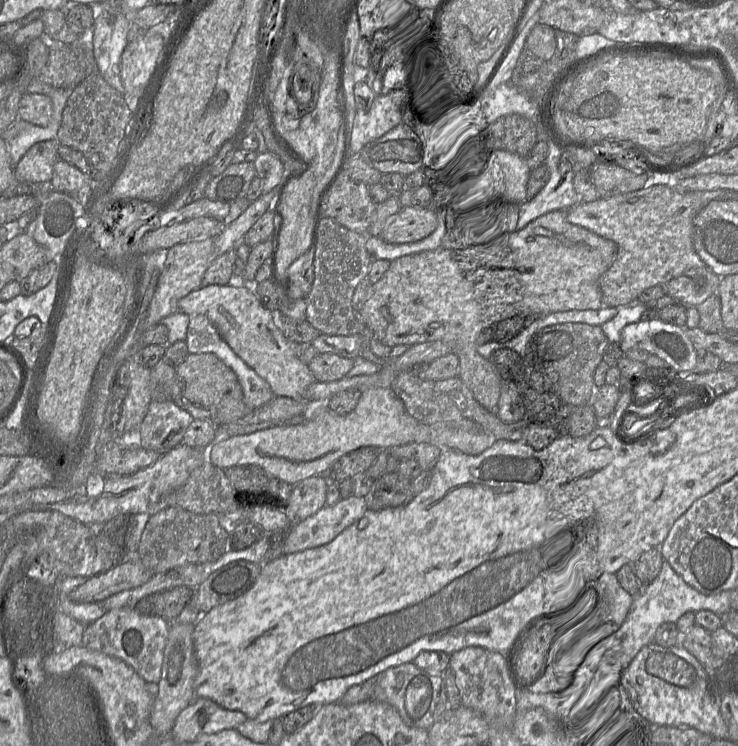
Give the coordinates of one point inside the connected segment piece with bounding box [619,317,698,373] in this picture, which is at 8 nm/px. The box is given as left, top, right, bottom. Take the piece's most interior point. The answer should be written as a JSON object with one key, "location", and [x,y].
{"location":[669,342]}

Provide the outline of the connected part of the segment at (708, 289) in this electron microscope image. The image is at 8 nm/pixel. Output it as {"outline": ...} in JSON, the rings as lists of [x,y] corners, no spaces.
{"outline":[[[708,267],[692,268],[668,281],[664,288],[666,295],[678,303],[697,308],[708,297],[717,293],[720,279]]]}

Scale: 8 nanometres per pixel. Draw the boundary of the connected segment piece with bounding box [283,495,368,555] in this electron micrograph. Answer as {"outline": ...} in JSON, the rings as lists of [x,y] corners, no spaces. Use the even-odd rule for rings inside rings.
{"outline":[[[354,495],[341,499],[332,506],[325,505],[312,516],[294,522],[292,527],[285,533],[283,554],[297,553],[328,544],[346,528],[358,521],[367,510],[365,498]]]}

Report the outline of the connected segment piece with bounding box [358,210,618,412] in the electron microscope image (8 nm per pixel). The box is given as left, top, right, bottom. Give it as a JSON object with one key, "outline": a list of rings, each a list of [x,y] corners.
{"outline":[[[566,210],[550,211],[535,220],[531,221],[522,229],[513,233],[495,237],[475,243],[473,246],[462,249],[445,249],[439,247],[435,250],[423,251],[410,254],[390,261],[388,271],[382,278],[372,285],[372,294],[359,310],[358,317],[368,328],[373,337],[382,341],[388,346],[404,345],[411,347],[421,343],[441,341],[448,345],[459,359],[458,377],[471,391],[474,399],[486,410],[494,412],[500,396],[500,378],[492,367],[489,360],[483,358],[474,351],[475,341],[479,334],[486,328],[495,326],[498,322],[516,315],[546,316],[555,312],[568,310],[597,310],[602,305],[602,293],[598,285],[599,278],[610,268],[617,255],[617,244],[609,239],[603,238],[581,226],[574,225],[567,220]]]}

